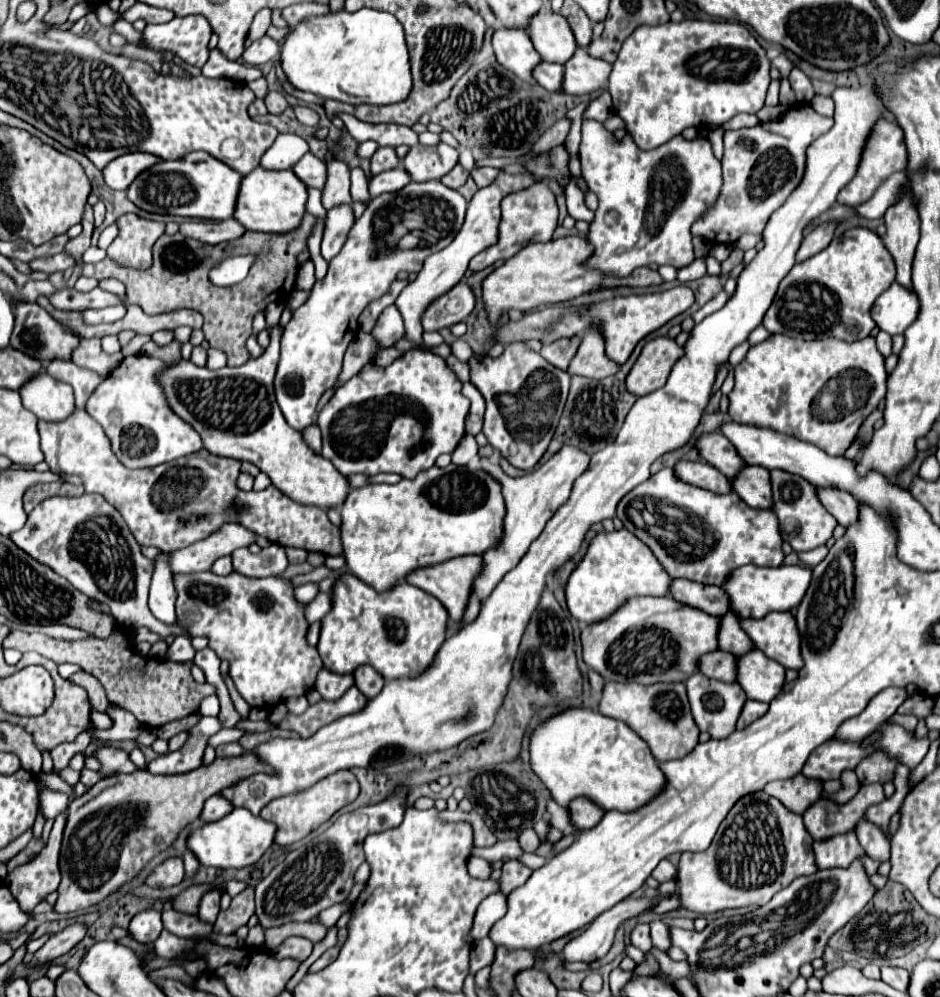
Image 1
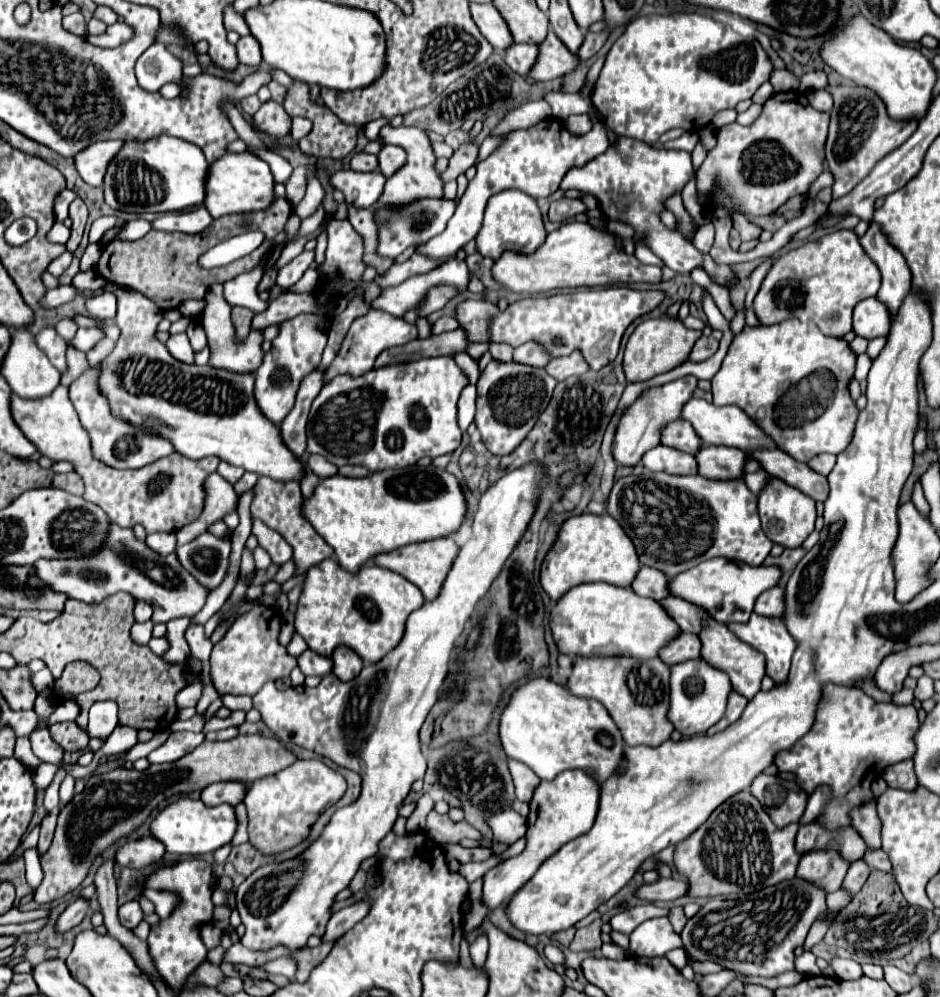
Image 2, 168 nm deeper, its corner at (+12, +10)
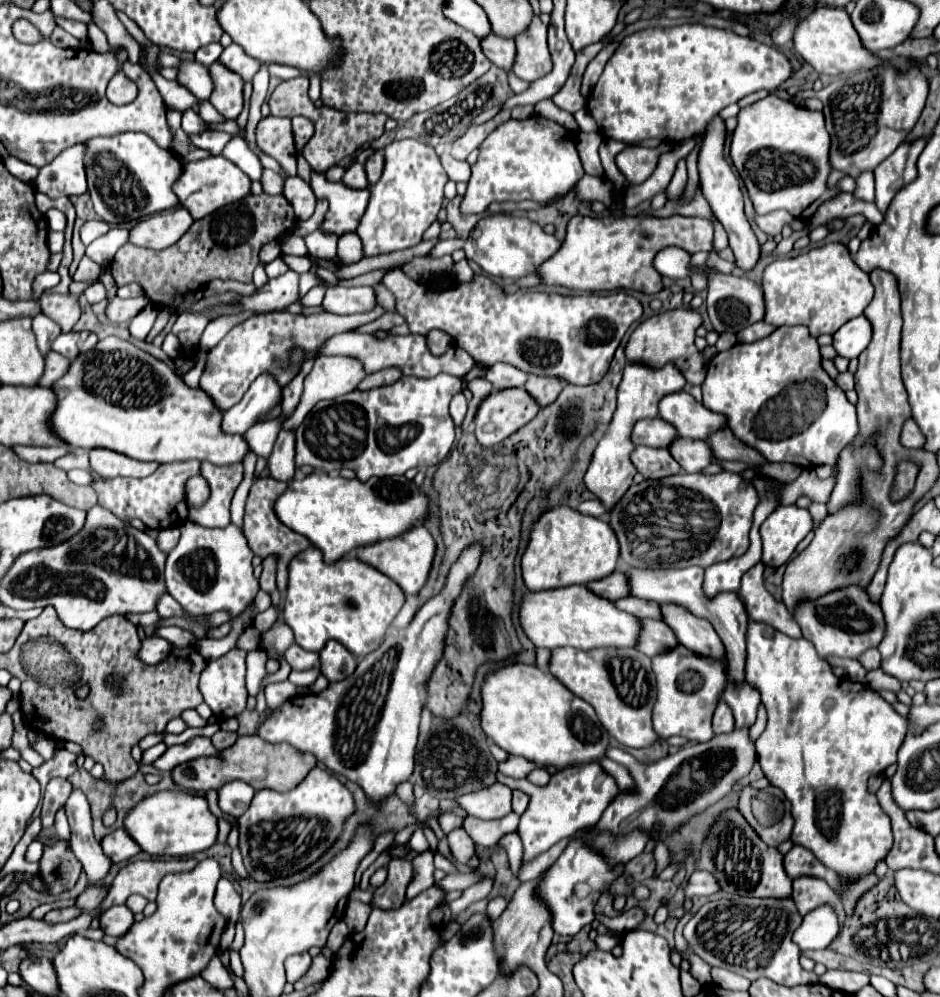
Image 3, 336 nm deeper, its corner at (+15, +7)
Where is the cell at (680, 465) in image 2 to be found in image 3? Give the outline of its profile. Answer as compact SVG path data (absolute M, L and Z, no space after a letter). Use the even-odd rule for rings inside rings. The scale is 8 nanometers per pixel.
M636 447L630 455L632 465L644 479L662 479L668 475L680 473L680 465L672 459L668 449L654 447Z

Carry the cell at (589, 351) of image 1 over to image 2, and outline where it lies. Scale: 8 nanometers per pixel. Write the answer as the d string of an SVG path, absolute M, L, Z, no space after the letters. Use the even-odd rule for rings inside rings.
M571 352L569 356L559 356L559 358L553 358L549 364L547 364L547 372L555 378L555 380L565 380L569 376L579 376L583 372L587 372L587 362L583 360L583 354L581 352Z

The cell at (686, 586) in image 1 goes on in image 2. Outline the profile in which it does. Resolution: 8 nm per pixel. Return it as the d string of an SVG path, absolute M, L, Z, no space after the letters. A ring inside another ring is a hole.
M643 566L635 578L635 582L631 584L631 588L639 594L639 596L647 596L647 598L655 598L655 600L663 600L667 596L671 596L669 588L667 588L667 576L655 568L647 568Z

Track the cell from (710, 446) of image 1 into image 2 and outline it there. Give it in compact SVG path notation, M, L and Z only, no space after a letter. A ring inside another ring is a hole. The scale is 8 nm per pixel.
M679 418L679 420L675 420L663 428L661 444L695 456L695 452L699 452L703 442L699 440L699 434L691 428L691 424L687 424L687 420Z

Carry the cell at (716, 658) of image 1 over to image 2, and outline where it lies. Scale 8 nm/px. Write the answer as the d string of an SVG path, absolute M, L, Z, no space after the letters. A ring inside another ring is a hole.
M681 632L675 640L671 640L671 644L667 644L659 652L659 658L667 666L687 662L687 660L697 660L697 658L701 658L701 640L695 634Z

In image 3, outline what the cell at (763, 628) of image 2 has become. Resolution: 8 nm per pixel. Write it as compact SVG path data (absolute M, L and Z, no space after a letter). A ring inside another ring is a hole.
M750 621L748 625L748 635L746 635L746 643L748 643L748 657L746 657L746 681L752 683L754 689L760 691L760 697L762 697L762 703L766 707L766 713L768 713L768 723L766 723L766 729L764 733L758 737L756 741L756 757L758 757L758 763L762 767L762 773L764 777L770 781L770 785L778 787L784 791L786 799L790 801L792 805L792 817L794 817L794 831L792 831L792 843L794 845L802 845L806 849L810 849L814 853L814 857L828 869L836 871L838 877L846 883L852 883L852 881L858 881L862 879L864 875L872 873L876 869L876 863L878 861L884 861L890 847L892 847L892 827L890 827L890 819L888 815L882 811L876 795L868 795L868 777L870 775L878 775L882 773L888 765L896 763L896 753L906 737L906 717L898 715L890 703L886 703L876 691L872 691L870 687L866 687L864 683L856 683L852 679L838 679L830 665L818 657L816 649L812 647L812 643L808 639L792 639L780 631L776 631L774 627L770 627L768 623L760 623L760 621Z

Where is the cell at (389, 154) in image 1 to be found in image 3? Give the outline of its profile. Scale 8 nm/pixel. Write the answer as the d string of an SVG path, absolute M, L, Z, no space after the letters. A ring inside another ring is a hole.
M354 163L354 165L344 173L342 183L348 185L348 187L354 187L354 189L366 189L366 187L368 187L368 181L366 181L366 175L364 175L364 165Z

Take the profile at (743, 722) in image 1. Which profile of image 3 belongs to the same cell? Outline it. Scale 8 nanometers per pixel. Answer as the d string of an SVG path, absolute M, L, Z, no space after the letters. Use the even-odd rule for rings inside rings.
M724 701L718 703L714 717L712 717L712 729L716 735L720 733L730 733L734 729L734 717L732 711L728 709L728 705Z

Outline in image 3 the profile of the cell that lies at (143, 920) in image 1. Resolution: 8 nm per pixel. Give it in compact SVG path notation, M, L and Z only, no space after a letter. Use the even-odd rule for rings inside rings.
M118 905L118 907L110 907L108 911L100 913L98 921L100 921L100 929L102 929L106 935L120 937L120 935L124 935L124 933L130 929L130 925L134 923L134 915L132 915L132 911L130 911L126 905Z

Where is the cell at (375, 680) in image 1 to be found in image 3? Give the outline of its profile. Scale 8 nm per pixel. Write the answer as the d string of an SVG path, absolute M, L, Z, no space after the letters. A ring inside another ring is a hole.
M328 641L320 651L320 671L328 681L342 681L356 669L356 657L338 641Z

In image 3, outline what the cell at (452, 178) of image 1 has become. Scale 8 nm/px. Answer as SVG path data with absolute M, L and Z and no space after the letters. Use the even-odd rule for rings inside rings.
M500 111L494 119L482 123L482 125L472 125L460 139L454 141L454 145L452 145L452 157L464 161L490 135L490 131L494 131L500 123L504 123L508 119L510 119L510 111Z

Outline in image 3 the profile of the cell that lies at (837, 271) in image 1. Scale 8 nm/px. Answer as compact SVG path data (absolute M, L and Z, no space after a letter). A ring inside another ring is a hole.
M828 243L798 257L770 263L764 271L762 287L766 299L764 321L774 327L804 325L810 329L812 337L822 333L832 335L846 321L862 315L874 295L870 277L856 267L842 243Z

